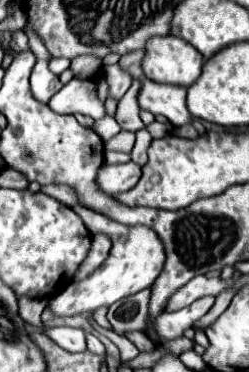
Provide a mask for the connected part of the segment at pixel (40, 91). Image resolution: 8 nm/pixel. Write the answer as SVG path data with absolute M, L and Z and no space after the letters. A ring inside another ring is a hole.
M25 29L25 33L27 33L29 43L31 43L31 49L33 49L35 57L37 57L37 63L35 63L35 67L33 67L33 71L31 71L31 79L29 79L29 83L31 83L31 93L35 95L37 101L49 103L49 99L51 99L63 85L61 85L59 77L53 75L53 73L47 69L49 55L47 55L47 51L43 49L43 43L39 41L39 37L35 37L35 33L31 33L29 29Z

